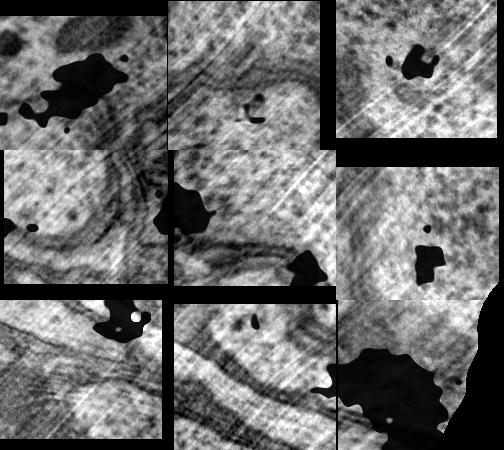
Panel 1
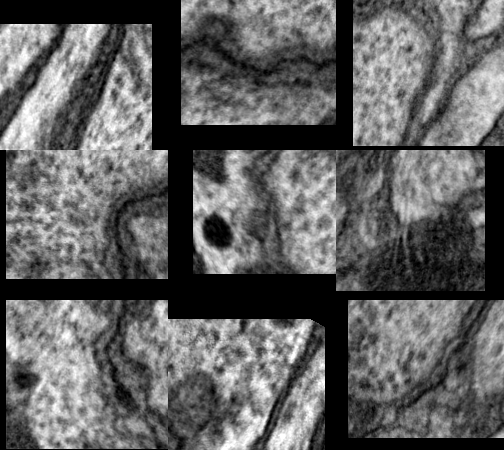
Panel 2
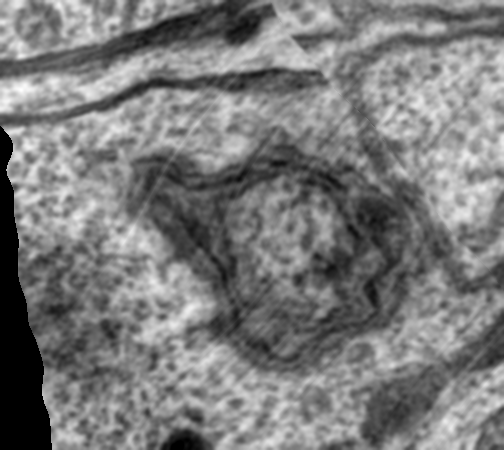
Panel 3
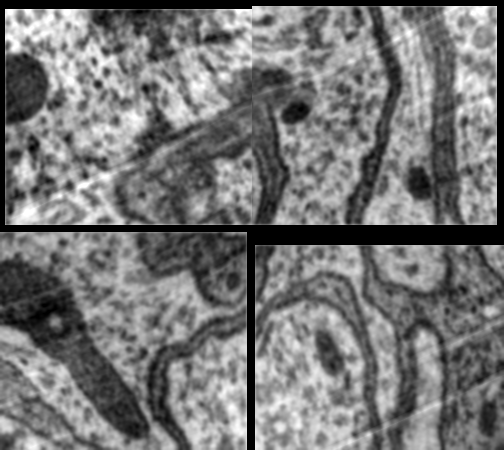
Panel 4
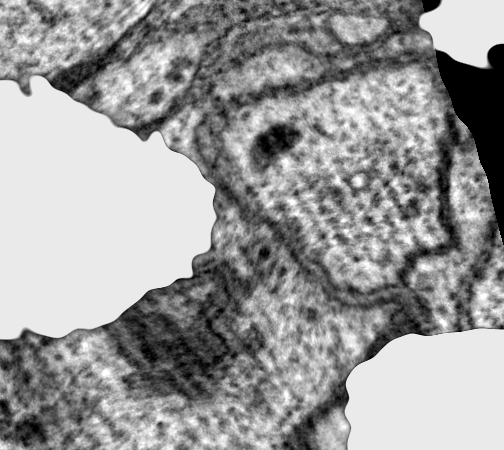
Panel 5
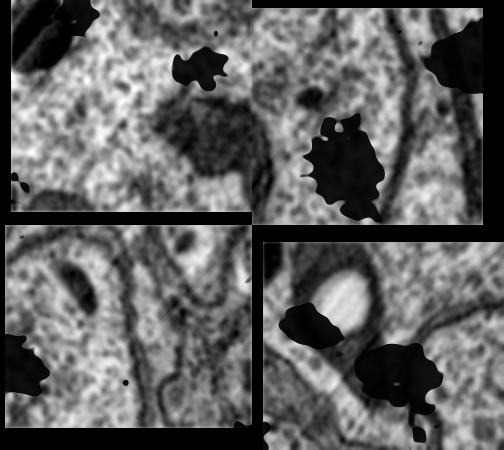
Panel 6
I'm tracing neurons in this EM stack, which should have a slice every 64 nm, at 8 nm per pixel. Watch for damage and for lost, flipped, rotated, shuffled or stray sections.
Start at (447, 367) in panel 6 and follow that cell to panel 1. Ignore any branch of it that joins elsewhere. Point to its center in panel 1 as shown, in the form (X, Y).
(32, 153)

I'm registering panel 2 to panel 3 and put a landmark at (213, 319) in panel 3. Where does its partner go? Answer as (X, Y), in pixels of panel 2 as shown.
(224, 49)

